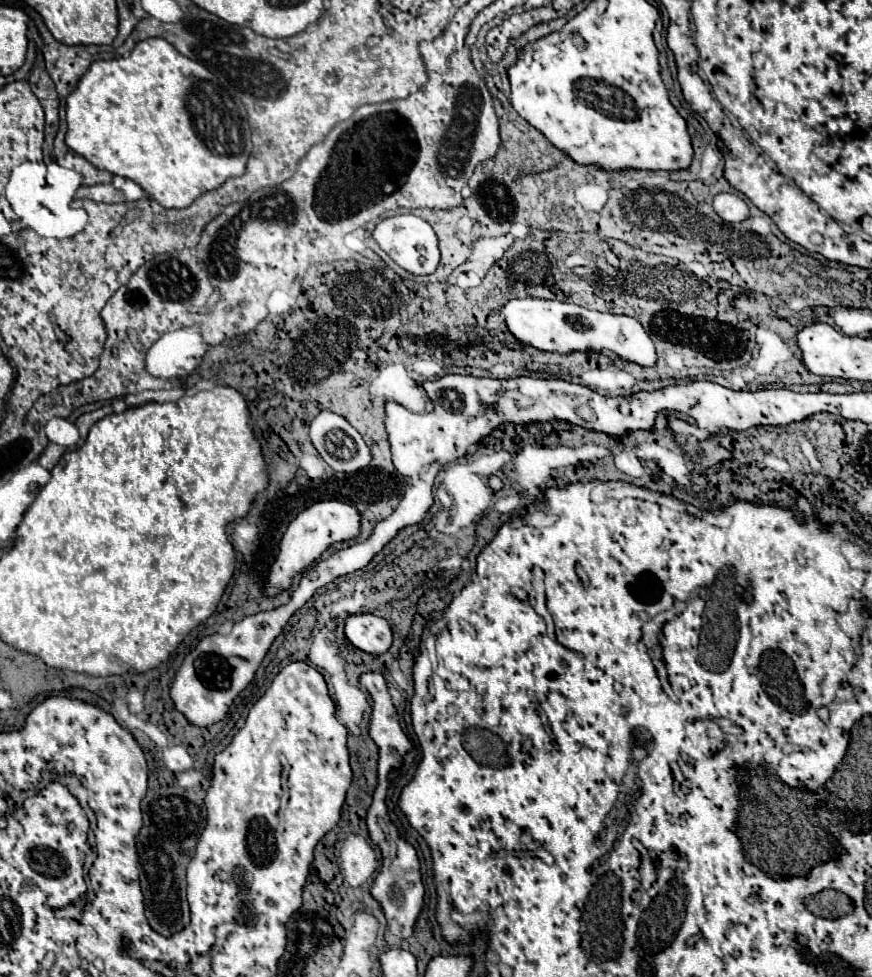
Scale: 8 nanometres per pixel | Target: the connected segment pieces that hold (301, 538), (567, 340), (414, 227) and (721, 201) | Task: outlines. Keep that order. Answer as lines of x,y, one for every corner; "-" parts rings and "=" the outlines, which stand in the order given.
325,499
325,501
317,501
317,503
309,505
307,509
299,511
279,541
279,555
277,555
273,567
269,567
267,583
261,589
263,595
273,597
273,595
283,593
285,589
291,587
293,577
297,573
305,571
313,561
317,561
331,545
353,541
359,535
361,535
361,511
357,511
357,507
353,507
349,503
=
511,299
501,309
509,331
515,335
517,341
531,345
539,351
551,353
573,353
573,351
611,351
625,361
633,361
641,367
655,367
657,351
655,343
643,329
643,325
627,315
613,315
613,313
599,313
589,311
585,307
561,301
547,301
547,299
=
395,215
377,223
373,231
377,245
405,271
413,275
431,275
439,265
439,245
433,227
417,215
=
719,193
713,199
713,209
725,223
739,223
749,217
747,203
733,193

